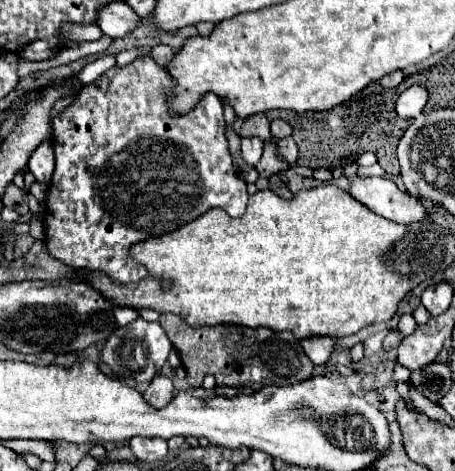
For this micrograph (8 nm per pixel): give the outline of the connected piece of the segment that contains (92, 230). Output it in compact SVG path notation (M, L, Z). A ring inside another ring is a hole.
M137 57L133 63L125 65L125 67L111 67L109 71L105 71L97 81L85 85L77 99L61 113L53 119L53 149L55 149L55 173L51 179L51 185L47 189L47 205L45 205L45 239L47 239L47 251L53 259L73 267L73 269L91 269L91 271L103 271L107 273L115 283L137 283L139 279L143 279L147 275L147 271L129 259L129 245L151 239L151 237L159 237L167 231L173 231L177 227L181 227L183 223L189 223L191 219L197 219L199 215L203 215L205 211L219 207L223 211L227 211L231 217L241 217L245 213L247 207L247 183L239 177L239 173L235 171L231 153L229 153L229 145L227 145L227 137L225 137L225 119L223 119L223 105L221 99L215 93L205 93L199 103L185 115L171 115L169 113L169 99L175 91L175 77L169 75L169 71L161 65L157 65L151 57ZM105 175L105 191L97 191L99 179Z

